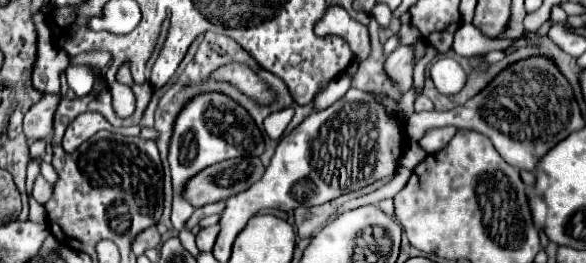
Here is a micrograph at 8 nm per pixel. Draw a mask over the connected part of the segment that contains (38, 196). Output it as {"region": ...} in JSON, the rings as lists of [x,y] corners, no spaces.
{"region":[[[39,175],[34,183],[32,195],[38,203],[44,205],[51,198],[52,188],[53,186],[47,183],[42,175]]]}

